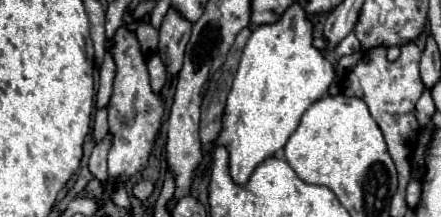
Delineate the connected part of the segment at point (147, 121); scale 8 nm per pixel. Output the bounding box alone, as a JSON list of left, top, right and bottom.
[107,27,163,185]

